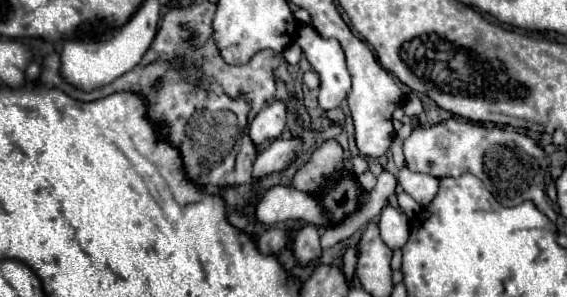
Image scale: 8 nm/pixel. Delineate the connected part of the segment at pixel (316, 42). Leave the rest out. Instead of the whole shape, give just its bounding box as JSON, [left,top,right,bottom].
[295,24,351,108]

